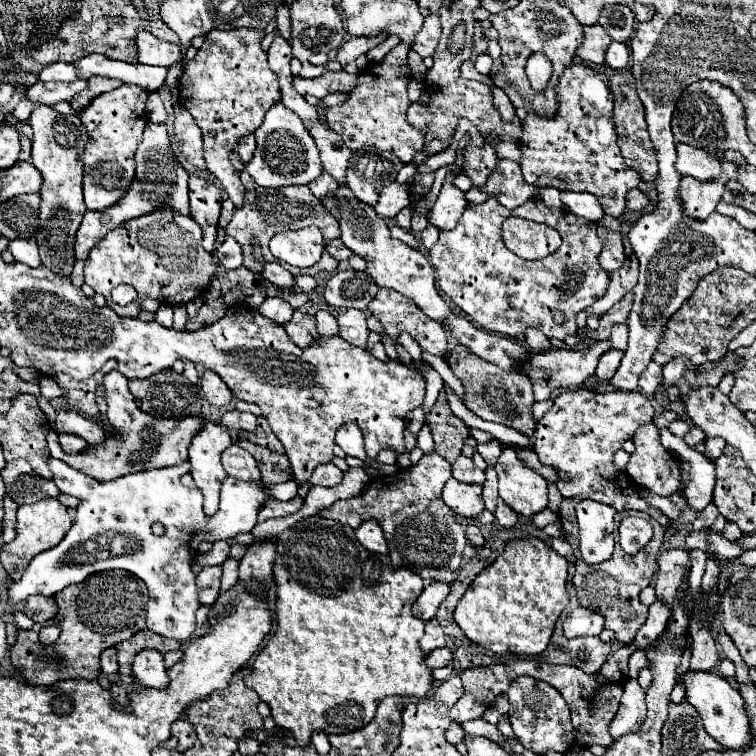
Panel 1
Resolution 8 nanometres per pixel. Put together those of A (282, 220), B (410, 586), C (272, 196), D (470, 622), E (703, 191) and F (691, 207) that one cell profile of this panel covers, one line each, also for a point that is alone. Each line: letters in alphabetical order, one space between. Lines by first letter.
A C
B
D
E F

